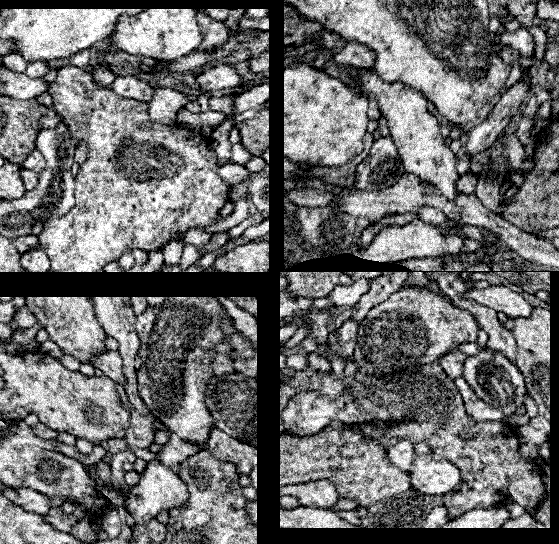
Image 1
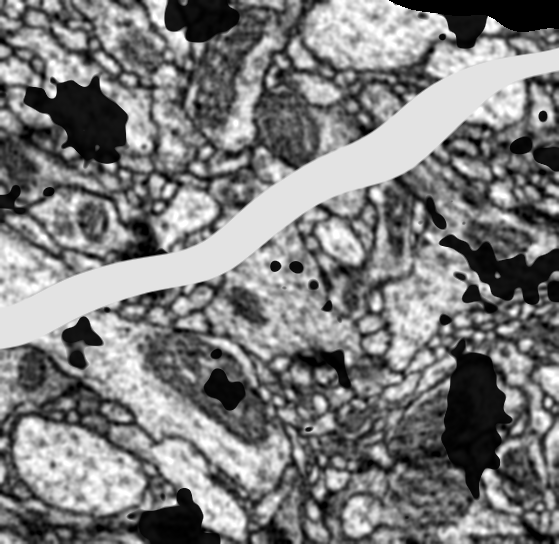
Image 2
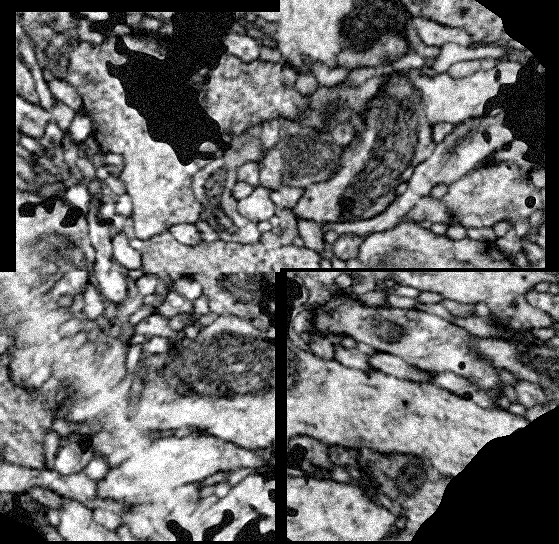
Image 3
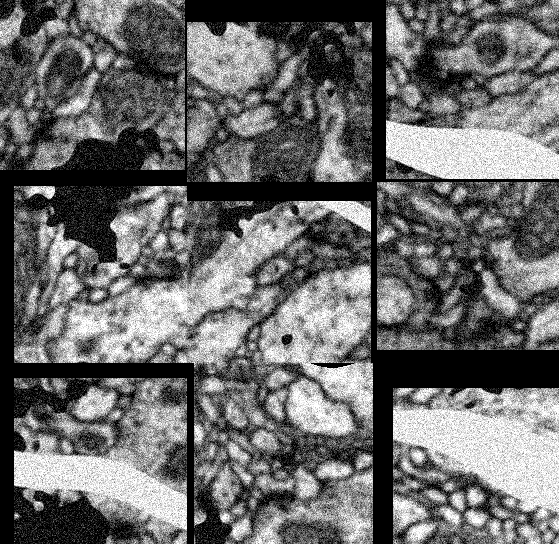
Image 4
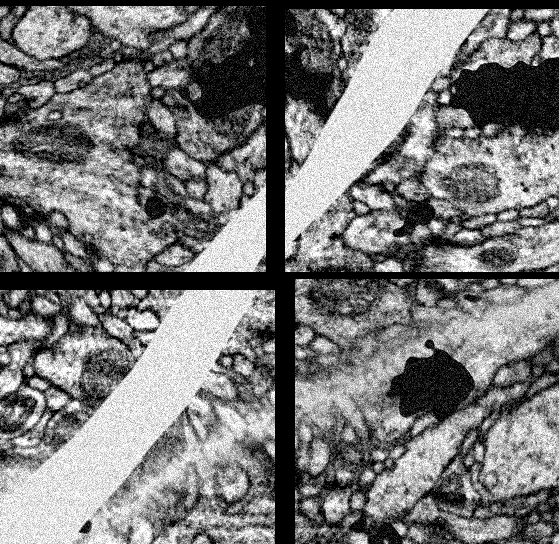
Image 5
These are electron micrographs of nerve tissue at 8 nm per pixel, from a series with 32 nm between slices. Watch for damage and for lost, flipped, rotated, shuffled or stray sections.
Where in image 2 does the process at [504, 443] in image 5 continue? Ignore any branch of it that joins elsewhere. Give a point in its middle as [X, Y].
[64, 465]

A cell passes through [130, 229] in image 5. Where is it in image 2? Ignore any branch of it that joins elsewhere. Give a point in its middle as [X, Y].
[446, 281]

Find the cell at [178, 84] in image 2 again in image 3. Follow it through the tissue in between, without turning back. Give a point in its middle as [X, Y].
[427, 208]

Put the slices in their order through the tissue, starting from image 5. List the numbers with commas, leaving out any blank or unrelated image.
5, 3, 1, 4, 2

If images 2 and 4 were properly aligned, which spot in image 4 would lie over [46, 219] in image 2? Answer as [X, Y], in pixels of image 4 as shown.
[541, 50]

